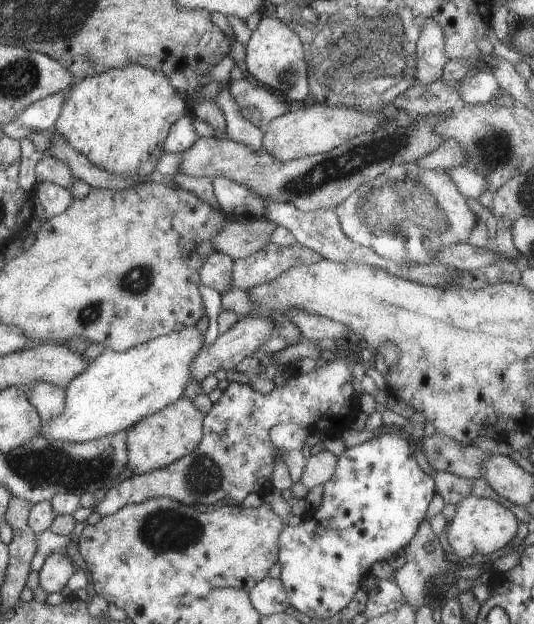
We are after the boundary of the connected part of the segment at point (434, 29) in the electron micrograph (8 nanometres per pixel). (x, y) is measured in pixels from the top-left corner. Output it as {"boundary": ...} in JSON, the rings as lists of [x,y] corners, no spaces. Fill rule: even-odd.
{"boundary":[[[428,19],[416,43],[415,81],[430,85],[442,78],[443,68],[448,62],[444,48],[444,31],[437,21]]]}

